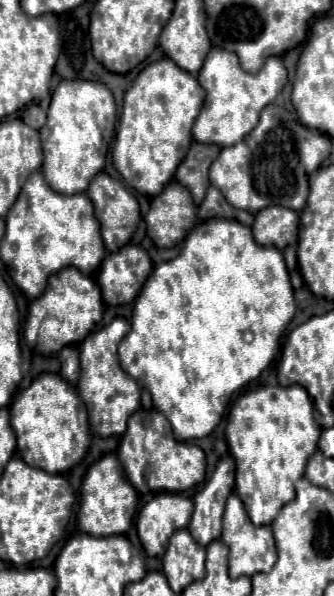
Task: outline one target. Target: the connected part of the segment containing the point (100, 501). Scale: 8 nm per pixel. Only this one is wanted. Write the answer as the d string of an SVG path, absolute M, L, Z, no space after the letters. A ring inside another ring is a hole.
M115 454L103 456L99 462L95 462L85 480L81 490L81 508L77 514L77 526L81 532L87 532L91 536L113 536L113 534L125 534L131 528L133 516L137 510L137 490L133 484L129 484L121 462Z

